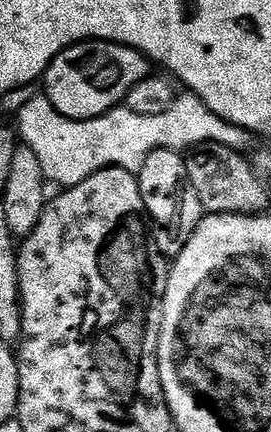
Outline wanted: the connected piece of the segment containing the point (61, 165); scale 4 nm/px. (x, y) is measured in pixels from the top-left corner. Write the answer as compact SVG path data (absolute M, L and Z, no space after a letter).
M39 93L39 96L37 96L36 99L29 100L28 103L20 109L17 135L18 138L21 140L22 146L33 149L33 153L37 153L37 161L41 161L41 173L43 174L44 180L46 180L48 184L60 183L58 186L63 189L81 185L81 181L85 181L93 173L97 173L98 171L100 171L101 169L105 169L106 167L120 167L121 169L125 169L126 171L133 171L137 173L145 165L145 157L149 157L149 153L153 153L154 151L182 152L184 149L194 149L196 147L199 147L202 143L220 143L221 145L225 145L226 147L233 148L234 151L243 153L248 150L246 147L249 146L251 142L253 142L253 136L250 131L245 130L245 128L243 127L233 125L229 121L225 121L221 117L217 117L217 113L213 113L211 110L209 110L208 107L206 107L204 103L202 103L201 100L197 98L197 96L190 93L180 94L178 98L176 98L175 104L172 105L172 107L168 109L168 111L166 111L165 113L160 113L158 117L141 117L141 113L133 113L125 105L120 105L114 107L112 111L106 111L105 114L103 114L101 117L93 117L92 119L70 119L69 117L65 117L61 113L57 113L57 109L53 109L53 105L47 100L46 94Z

